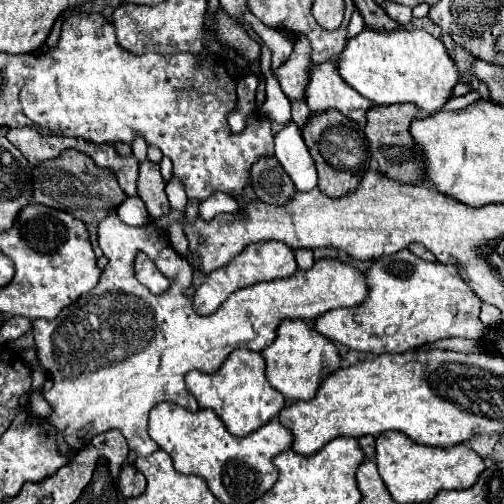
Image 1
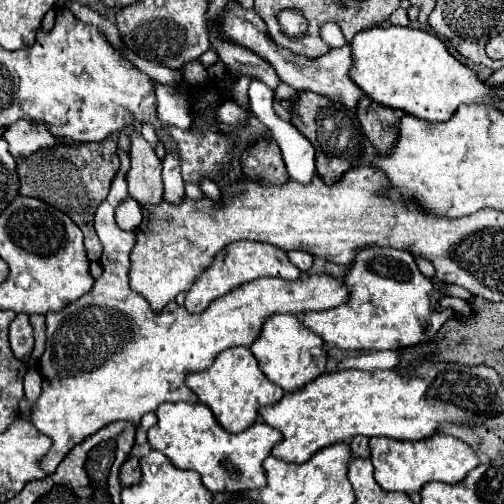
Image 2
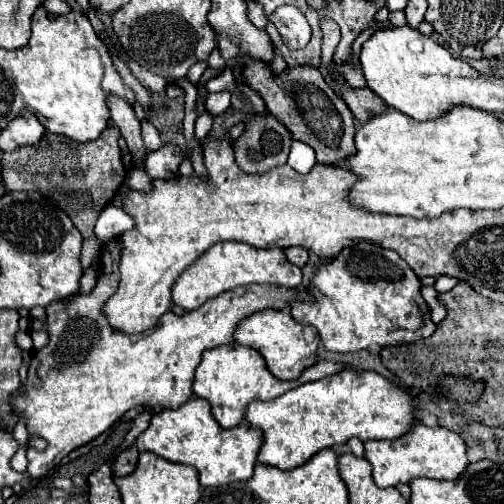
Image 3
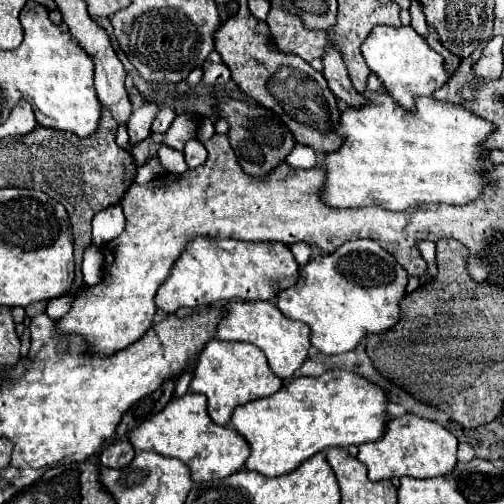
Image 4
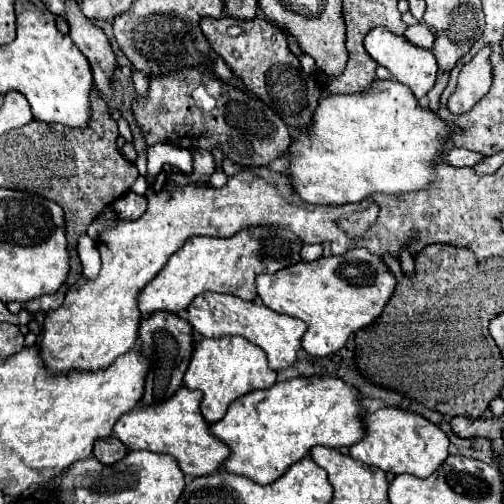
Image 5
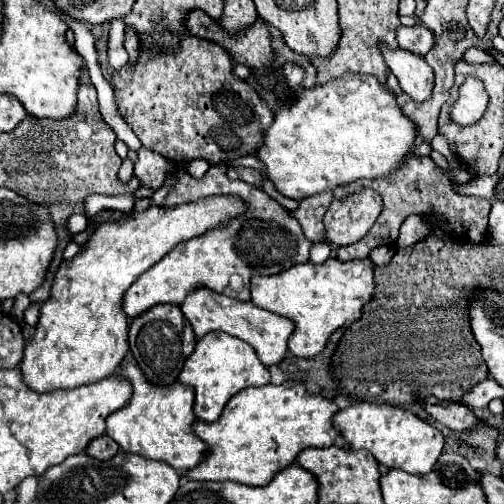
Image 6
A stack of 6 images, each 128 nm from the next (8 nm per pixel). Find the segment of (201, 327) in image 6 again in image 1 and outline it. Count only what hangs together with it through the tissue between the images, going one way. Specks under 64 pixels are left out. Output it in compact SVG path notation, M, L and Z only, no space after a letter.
M294 318L282 320L282 324L276 330L274 342L266 346L260 354L266 360L268 382L282 396L286 396L288 402L310 400L316 394L320 380L340 368L340 356L336 346L328 338L318 334L310 324L306 324L304 320L294 320Z

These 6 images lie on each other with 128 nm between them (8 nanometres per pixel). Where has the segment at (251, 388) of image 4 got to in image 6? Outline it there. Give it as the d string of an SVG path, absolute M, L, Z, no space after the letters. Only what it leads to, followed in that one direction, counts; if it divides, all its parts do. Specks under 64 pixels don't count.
M210 332L202 336L196 344L196 350L184 362L178 380L194 388L194 414L198 420L214 422L218 420L224 404L240 390L248 386L264 386L270 382L268 368L258 360L252 346L246 342L226 334L226 332Z

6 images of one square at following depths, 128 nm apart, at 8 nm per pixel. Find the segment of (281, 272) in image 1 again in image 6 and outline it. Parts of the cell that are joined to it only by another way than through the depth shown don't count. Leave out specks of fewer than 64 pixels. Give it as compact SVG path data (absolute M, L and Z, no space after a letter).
M216 164L204 174L204 178L196 180L184 170L176 170L174 182L162 208L178 206L184 202L194 202L208 196L228 196L234 194L242 198L246 204L246 212L224 222L218 228L204 232L198 238L180 242L172 248L160 262L156 262L150 270L146 270L124 294L122 310L128 318L134 318L156 304L176 304L180 306L188 292L196 288L210 288L218 294L248 302L250 300L250 278L252 276L270 276L280 274L300 262L310 260L310 248L314 246L302 232L298 220L286 212L274 198L270 198L264 190L258 190L252 184L242 180L228 178L228 166Z

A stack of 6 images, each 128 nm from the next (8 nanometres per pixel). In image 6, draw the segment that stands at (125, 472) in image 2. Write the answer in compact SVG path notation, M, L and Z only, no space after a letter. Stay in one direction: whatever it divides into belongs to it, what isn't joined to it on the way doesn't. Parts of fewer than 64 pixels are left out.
M102 434L102 436L94 438L94 440L88 444L86 452L88 452L92 458L98 458L98 460L110 460L110 458L118 452L118 444L116 444L110 436Z

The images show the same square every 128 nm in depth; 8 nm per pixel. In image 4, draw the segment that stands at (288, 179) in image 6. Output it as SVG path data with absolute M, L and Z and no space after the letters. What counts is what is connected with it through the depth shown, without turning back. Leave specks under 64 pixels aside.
M376 92L368 102L356 108L340 104L340 124L336 124L336 134L344 138L344 142L336 152L318 156L318 168L326 172L320 190L322 202L330 208L364 208L378 204L396 212L430 202L468 204L476 200L484 188L482 170L486 170L486 166L482 162L484 150L480 144L492 130L494 128L488 120L470 110L434 98L416 98L416 108L412 112L400 108L388 92Z

